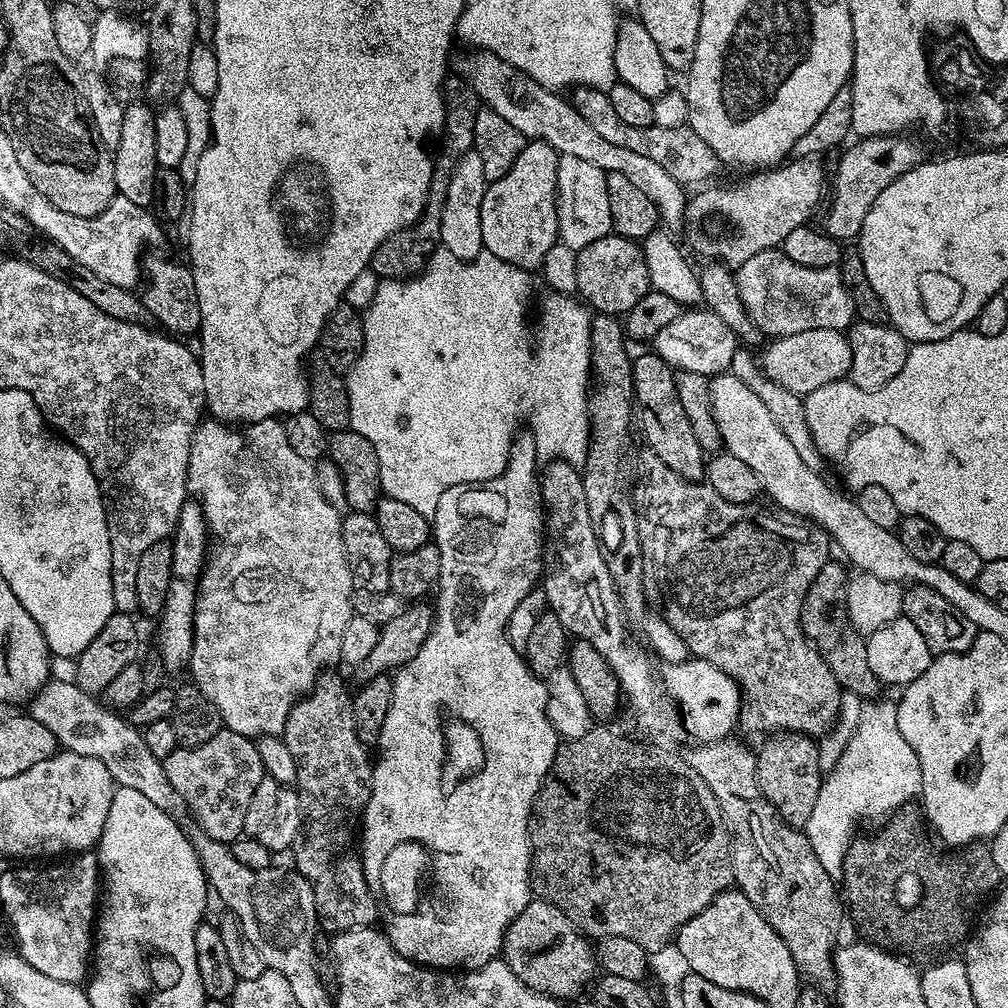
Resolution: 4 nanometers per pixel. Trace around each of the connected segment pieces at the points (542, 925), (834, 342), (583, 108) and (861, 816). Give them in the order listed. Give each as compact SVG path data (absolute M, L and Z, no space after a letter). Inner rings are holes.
M532 898L506 930L502 959L527 988L567 1002L584 987L587 989L597 975L596 954L593 945L587 942L585 933L572 923L569 916L562 914L562 910L542 899Z
M838 328L802 330L802 334L790 334L771 341L772 345L762 356L766 375L778 386L792 391L801 398L835 380L843 380L852 370L852 351L847 335Z
M580 86L575 89L574 95L576 95L574 107L582 114L582 118L586 118L586 122L590 122L590 126L594 126L594 130L598 130L598 134L602 134L602 138L606 138L606 142L614 142L614 146L634 150L634 154L642 154L658 162L658 166L665 168L679 184L691 186L691 184L701 183L700 185L703 185L708 182L703 180L708 180L715 174L718 161L714 150L710 150L710 146L706 146L706 142L702 142L702 138L698 138L698 134L694 134L692 128L626 126L626 122L622 122L622 118L614 114L614 106L610 106L607 91Z
M880 700L863 705L858 724L856 724L845 750L848 751L848 756L844 754L841 756L844 764L839 761L837 763L840 772L834 772L836 776L831 772L827 773L832 784L828 783L828 788L819 788L818 799L824 800L824 804L836 804L836 808L844 808L844 812L840 812L840 824L848 824L848 835L854 838L859 820L887 819L905 807L908 800L921 793L921 763L918 762L918 756L914 753L913 747L906 742L902 732L898 729L897 708L893 701L882 703ZM848 760L852 760L852 764L856 764L856 768L868 768L868 772L860 772L860 780L856 780L856 784L852 784L852 776L856 776L856 772L852 772L852 768L848 768Z

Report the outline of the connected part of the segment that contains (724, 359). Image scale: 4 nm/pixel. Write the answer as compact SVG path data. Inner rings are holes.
M700 310L681 311L680 316L674 318L674 322L662 326L662 330L658 330L654 341L654 351L656 355L672 365L673 369L697 371L698 374L709 378L716 376L717 373L727 373L731 366L731 359L738 347L738 337L736 333L730 330L730 326L726 326L726 322L722 322L722 318L718 318L718 314L707 310L696 311Z

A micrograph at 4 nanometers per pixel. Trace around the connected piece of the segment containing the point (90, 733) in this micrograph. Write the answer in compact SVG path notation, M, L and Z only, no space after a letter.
M49 679L31 699L28 714L54 734L57 745L65 751L97 758L110 771L113 783L146 795L154 806L173 816L185 813L182 796L165 777L163 761L147 748L143 733L119 713L102 705L91 693L75 683Z

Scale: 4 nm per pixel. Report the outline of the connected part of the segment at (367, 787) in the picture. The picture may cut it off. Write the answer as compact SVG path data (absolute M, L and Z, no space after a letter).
M336 670L321 672L316 685L296 701L286 718L282 735L294 757L294 787L302 802L302 826L294 845L294 868L313 888L319 927L323 931L325 928L328 934L335 934L375 925L378 920L378 900L370 882L364 877L364 862L358 851L358 829L372 789L373 761L370 756L368 760L369 749L354 730L352 696L344 689L344 680Z

